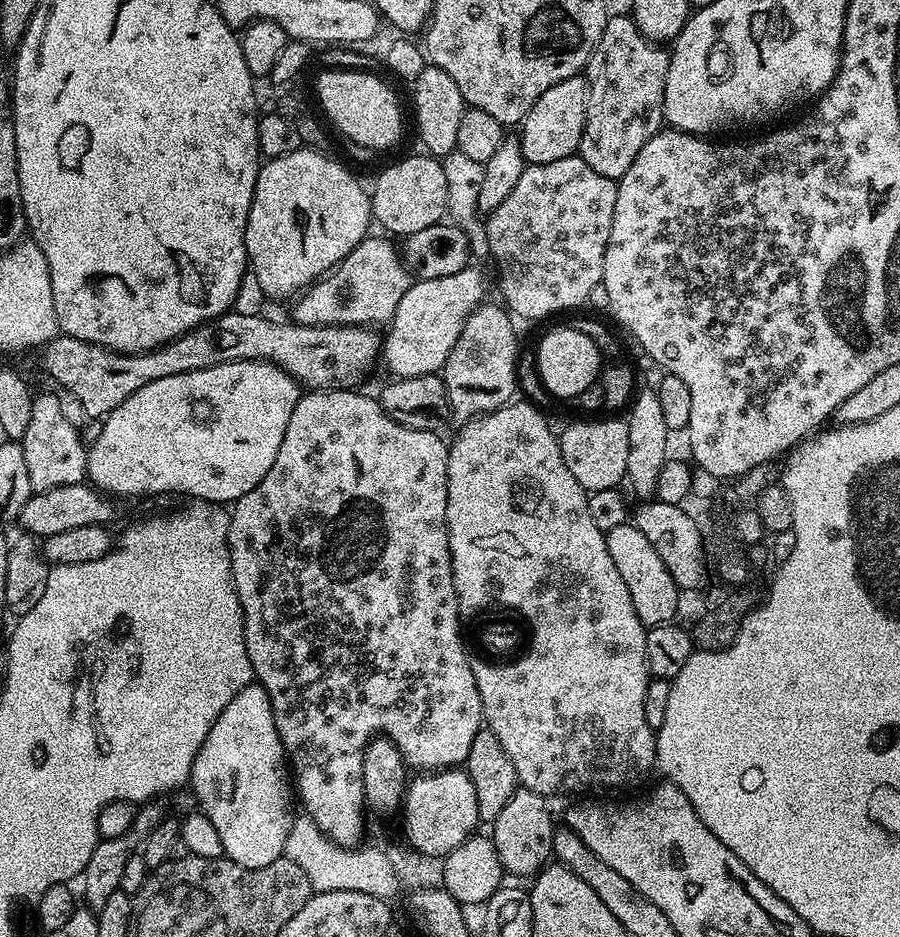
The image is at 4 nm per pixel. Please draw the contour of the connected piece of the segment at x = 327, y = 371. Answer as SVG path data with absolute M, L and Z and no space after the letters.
M223 312L218 318L199 324L191 332L183 332L175 336L168 344L160 348L152 348L149 352L112 352L101 344L91 344L73 336L57 334L43 345L40 360L44 363L44 372L56 384L61 384L88 416L103 418L114 411L130 394L148 387L150 382L158 382L158 378L170 378L174 374L190 374L194 370L202 370L210 366L218 366L226 362L242 362L243 360L265 360L267 364L277 364L295 378L296 383L308 390L332 390L337 386L356 386L368 372L372 363L382 356L382 340L375 336L368 326L355 328L345 324L319 324L306 326L284 320L271 320L268 316L255 316L252 312Z

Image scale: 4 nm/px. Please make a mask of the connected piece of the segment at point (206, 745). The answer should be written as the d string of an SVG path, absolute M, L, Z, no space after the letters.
M259 682L247 684L238 694L234 694L234 698L226 702L226 710L222 710L214 726L210 726L210 734L206 734L206 742L202 742L192 763L191 788L200 803L197 804L199 811L210 818L214 830L218 830L227 859L247 868L257 868L270 866L270 862L284 855L286 836L294 819L294 788L290 783L284 743L280 741L278 726L274 722L272 703L267 690Z

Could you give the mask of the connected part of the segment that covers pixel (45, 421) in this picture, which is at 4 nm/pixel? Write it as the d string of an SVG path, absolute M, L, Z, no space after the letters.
M44 392L33 399L30 424L26 427L22 443L33 493L85 483L88 474L86 440L84 444L83 438L76 433L75 426L68 421L58 397Z

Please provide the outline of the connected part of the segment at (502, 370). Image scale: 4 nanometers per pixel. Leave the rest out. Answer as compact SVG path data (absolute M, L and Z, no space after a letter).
M477 304L444 363L442 379L448 392L448 408L456 422L467 422L473 416L503 408L515 397L512 395L516 392L516 328L507 307L497 304Z

